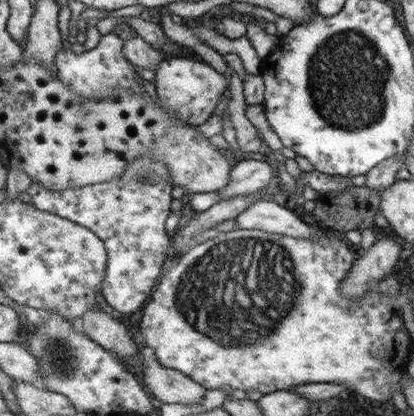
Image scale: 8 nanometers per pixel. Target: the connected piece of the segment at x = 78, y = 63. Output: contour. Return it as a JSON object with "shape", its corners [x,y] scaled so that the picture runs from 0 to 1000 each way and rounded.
{"shape":[[[273,77],[256,79],[242,91],[239,103],[217,120],[200,120],[191,130],[171,123],[167,111],[155,111],[130,144],[138,166],[138,188],[164,212],[203,236],[244,240],[249,231],[268,226],[278,212],[312,212],[333,226],[345,226],[343,202],[333,192],[333,173],[319,151],[302,137],[302,101]]]}

